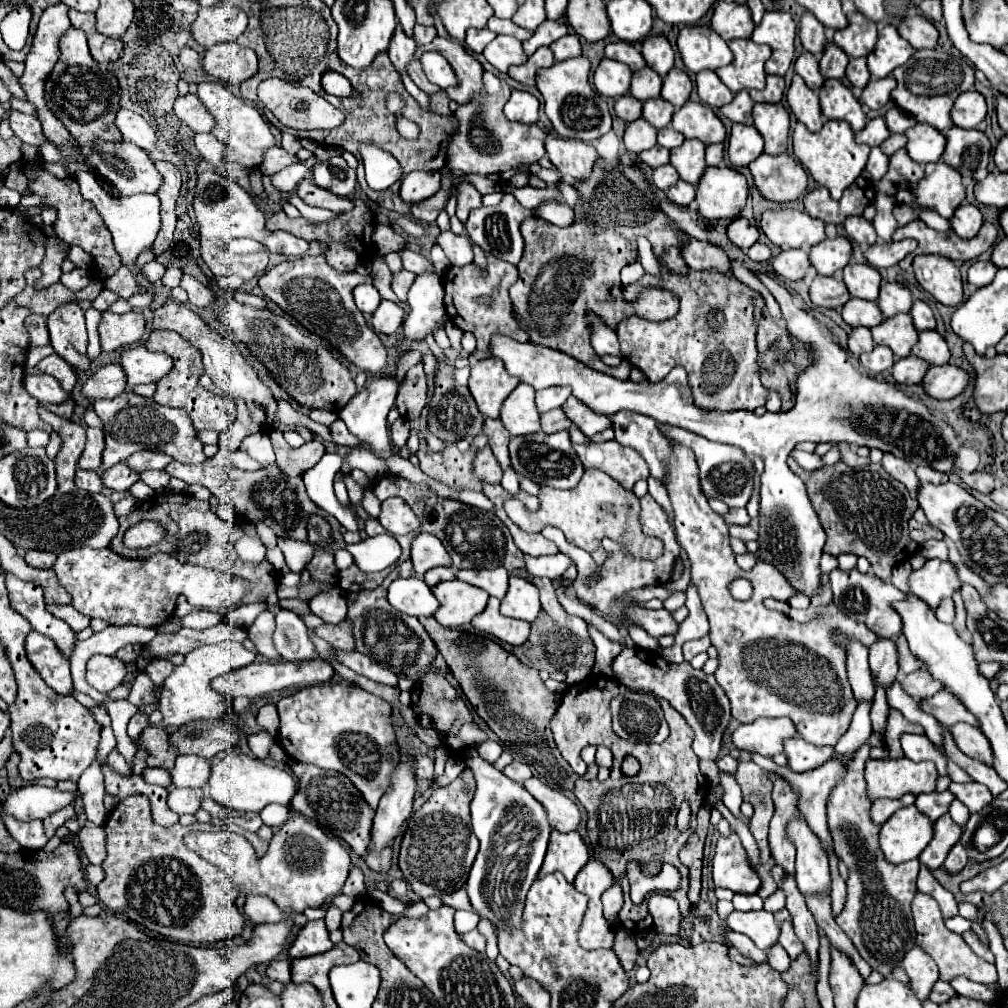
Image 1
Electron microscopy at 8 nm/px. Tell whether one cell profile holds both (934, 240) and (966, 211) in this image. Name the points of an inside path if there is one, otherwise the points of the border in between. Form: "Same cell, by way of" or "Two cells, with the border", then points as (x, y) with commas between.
Two cells, with the border (952, 230), (962, 239), (972, 239), (972, 237), (978, 234), (985, 221)

